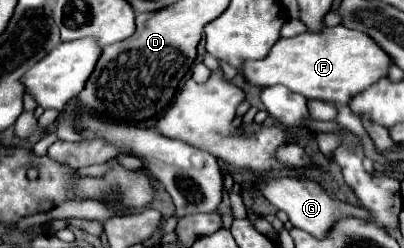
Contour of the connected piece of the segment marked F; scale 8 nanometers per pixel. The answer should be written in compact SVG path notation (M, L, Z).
M334 26L318 32L306 30L294 38L280 38L264 60L246 60L238 74L242 74L244 80L256 88L282 84L288 90L306 96L308 100L346 104L352 96L384 78L388 64L388 56L376 48L376 42L370 36L344 26Z

